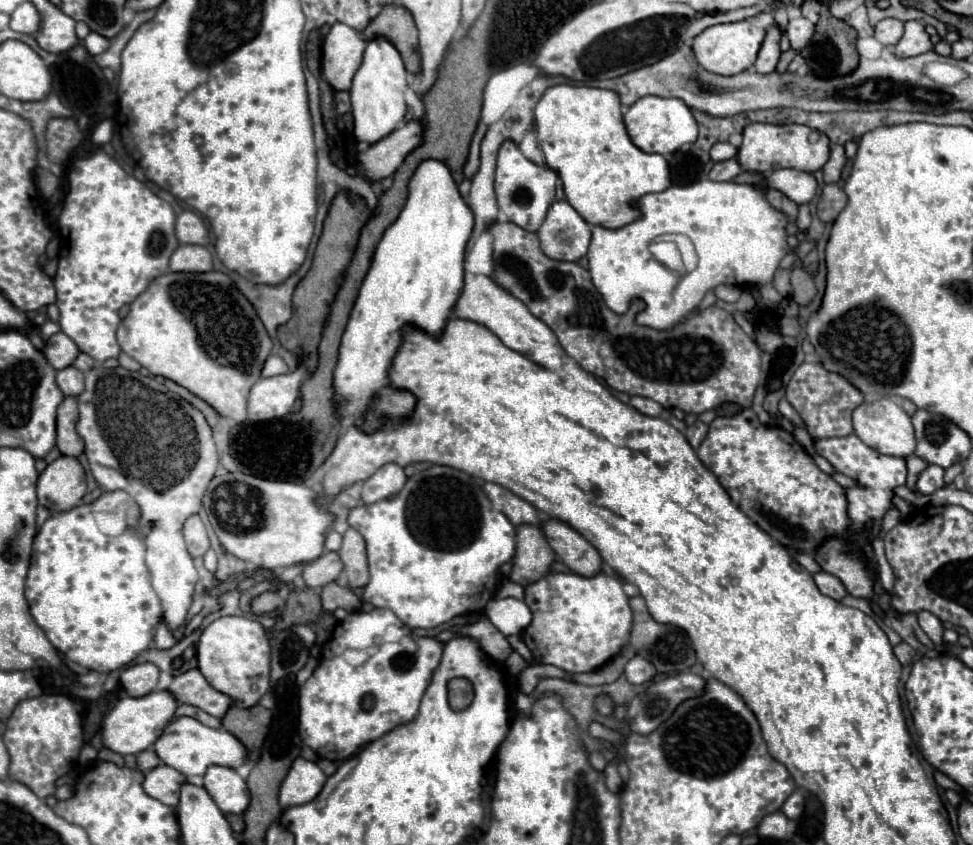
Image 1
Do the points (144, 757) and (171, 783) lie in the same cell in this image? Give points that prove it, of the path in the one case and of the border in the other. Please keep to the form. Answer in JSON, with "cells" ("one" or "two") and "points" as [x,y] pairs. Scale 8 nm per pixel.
{"cells":"two","points":[[146,773],[150,772],[151,770],[153,770],[153,768],[156,768],[157,766],[159,766],[159,764],[162,763]]}

